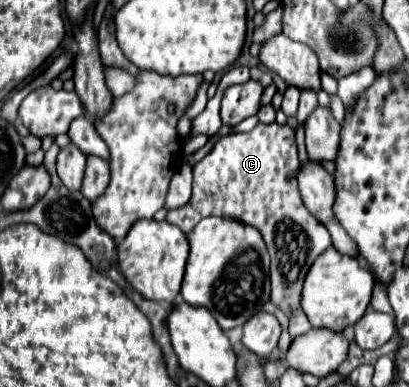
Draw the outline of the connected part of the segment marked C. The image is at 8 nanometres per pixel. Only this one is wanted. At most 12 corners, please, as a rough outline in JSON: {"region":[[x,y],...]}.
{"region":[[294,130],[228,134],[192,168],[166,222],[208,216],[260,230],[272,298],[300,308],[332,246],[304,208]]}

